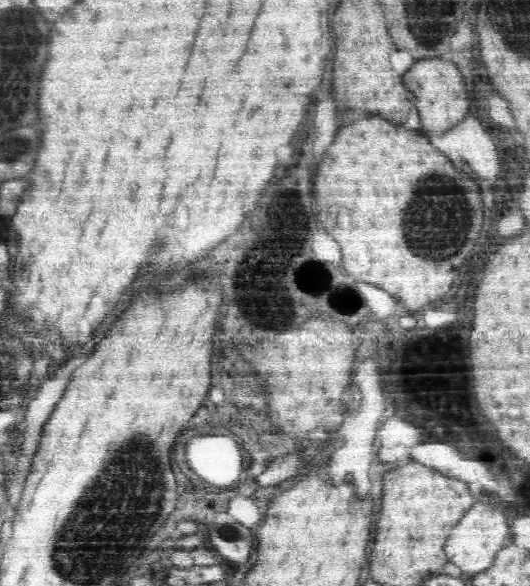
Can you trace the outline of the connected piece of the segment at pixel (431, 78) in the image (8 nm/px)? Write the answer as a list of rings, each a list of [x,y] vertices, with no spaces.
[[[433,57],[425,62],[414,62],[411,70],[403,76],[403,84],[411,94],[411,104],[417,108],[420,122],[423,122],[424,132],[429,136],[439,136],[458,124],[459,120],[471,110],[469,108],[469,84],[463,84],[461,71],[453,61],[441,60],[441,57]]]

